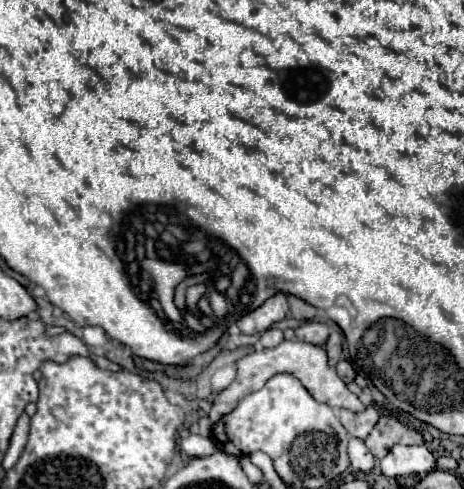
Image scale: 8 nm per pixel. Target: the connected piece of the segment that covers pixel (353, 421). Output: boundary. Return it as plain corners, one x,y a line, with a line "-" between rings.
345,408
341,410
341,424
351,436
361,438
361,440
365,440
365,436
373,430
373,424
377,422
377,418
379,418
379,412
375,408
367,408
361,414
355,414

